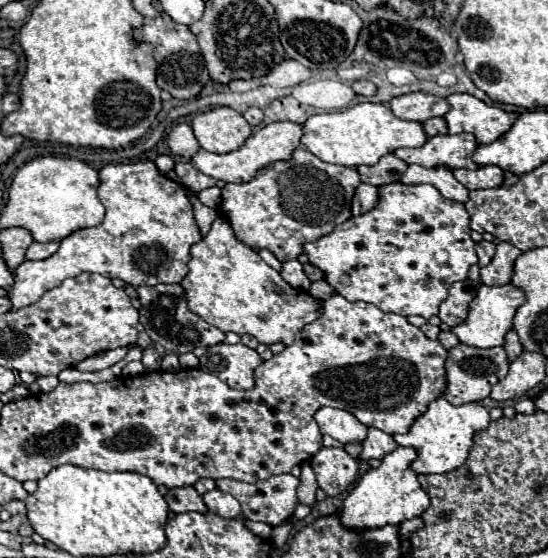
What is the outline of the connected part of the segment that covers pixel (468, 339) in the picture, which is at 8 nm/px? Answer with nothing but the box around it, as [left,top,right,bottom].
[452,284,526,348]

